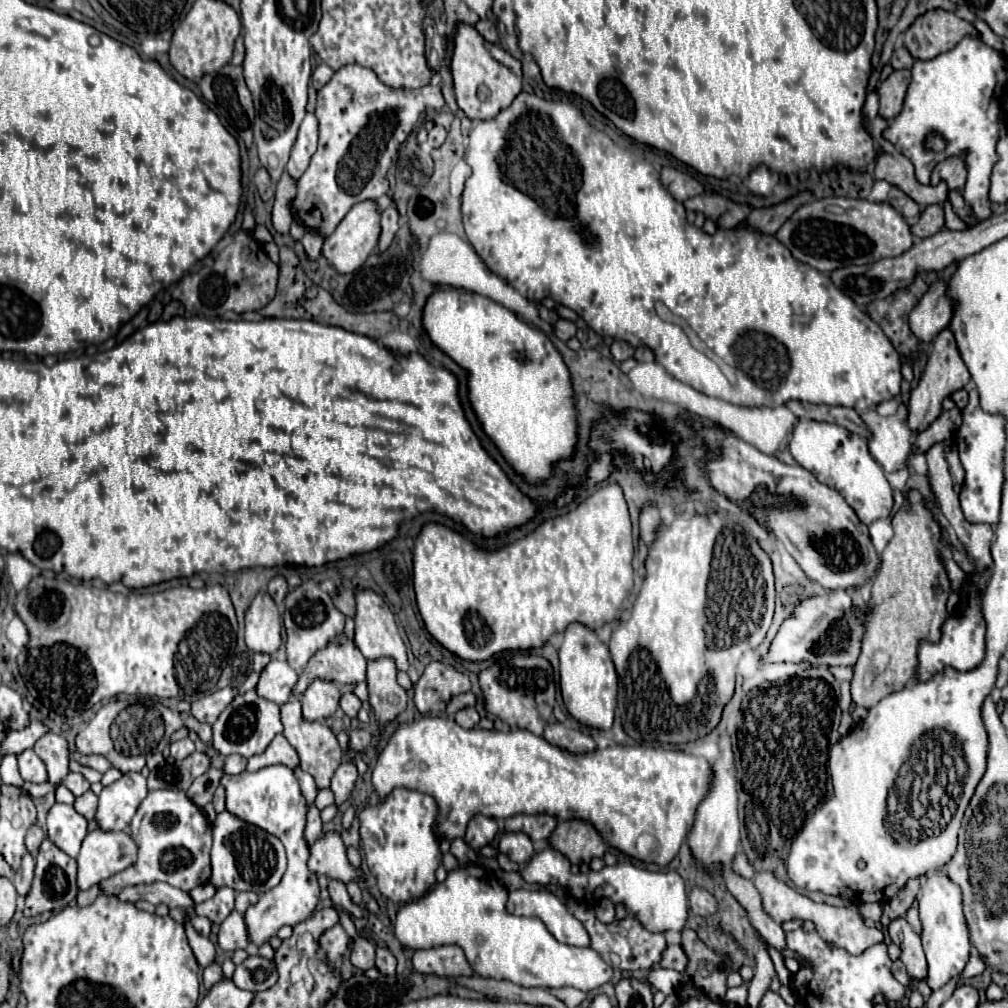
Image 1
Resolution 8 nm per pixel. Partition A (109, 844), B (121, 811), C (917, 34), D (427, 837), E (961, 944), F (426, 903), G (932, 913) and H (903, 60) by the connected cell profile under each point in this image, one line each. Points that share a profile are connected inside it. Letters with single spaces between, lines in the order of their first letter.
A
B
C
D
E G
F
H

